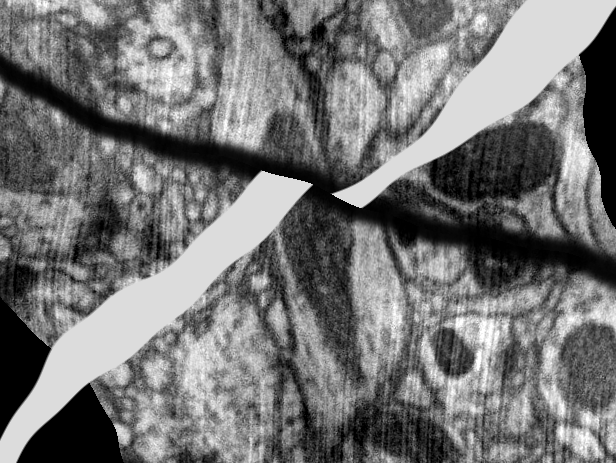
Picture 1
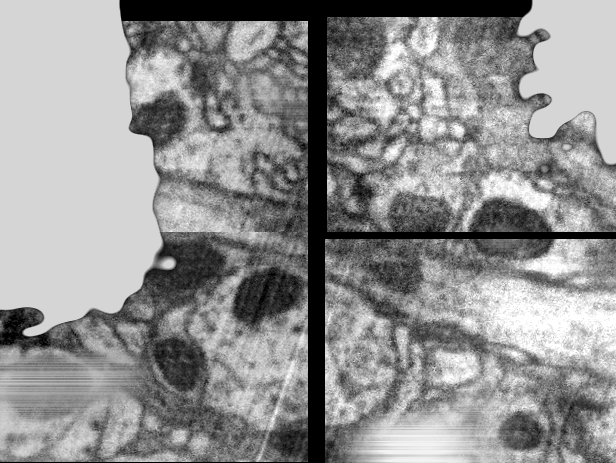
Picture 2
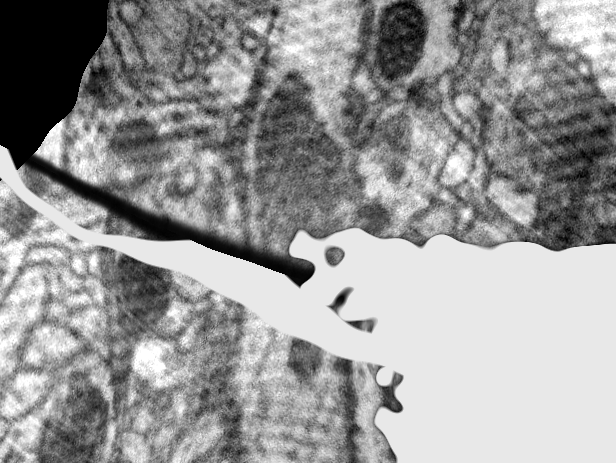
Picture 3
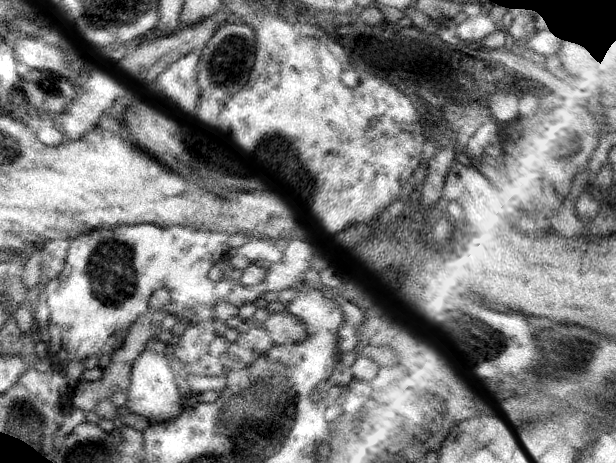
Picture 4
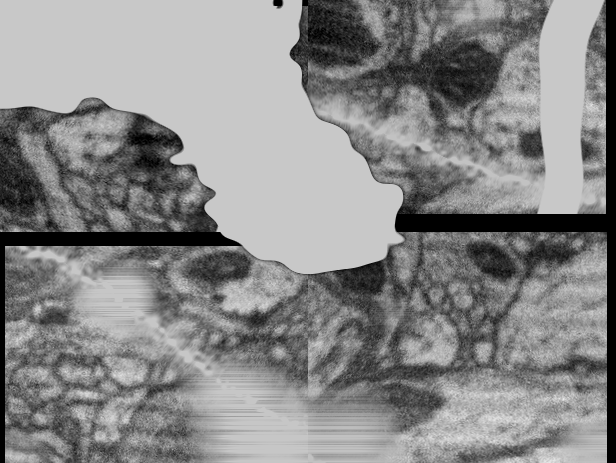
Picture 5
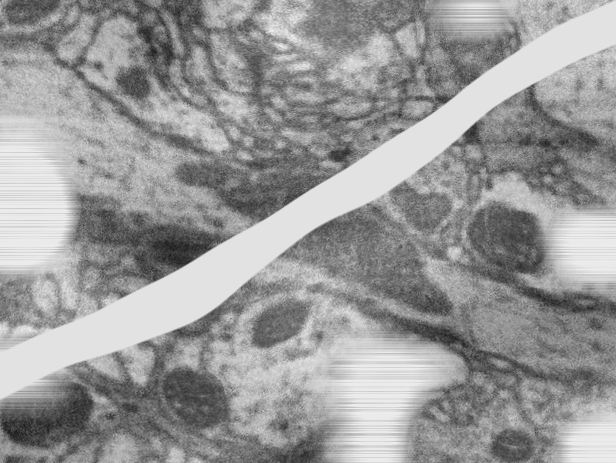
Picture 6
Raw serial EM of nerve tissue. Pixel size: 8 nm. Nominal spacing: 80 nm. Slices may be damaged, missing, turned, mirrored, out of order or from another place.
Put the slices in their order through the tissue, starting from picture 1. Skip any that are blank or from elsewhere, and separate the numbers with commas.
1, 5, 3, 6, 2, 4

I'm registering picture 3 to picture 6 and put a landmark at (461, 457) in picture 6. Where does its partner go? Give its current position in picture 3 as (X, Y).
(162, 12)

